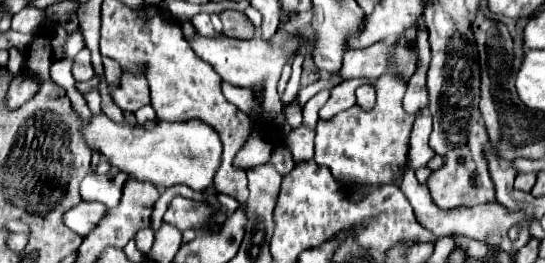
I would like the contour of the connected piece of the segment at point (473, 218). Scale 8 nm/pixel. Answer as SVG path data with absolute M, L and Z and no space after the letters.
M406 171L406 177L402 179L400 189L402 189L402 193L408 197L410 205L414 205L414 215L416 215L418 223L420 223L422 227L430 229L432 233L436 233L438 237L454 235L454 233L456 233L456 235L466 235L466 237L478 239L478 241L484 243L484 245L488 245L488 243L492 243L492 245L496 245L496 243L508 245L508 243L506 243L506 241L508 241L508 235L506 235L506 233L508 233L510 223L512 223L512 225L520 223L525 215L523 211L511 212L500 205L500 203L496 203L496 201L494 201L494 203L486 203L486 205L478 205L478 207L472 207L472 209L468 209L468 207L458 207L458 209L442 211L442 209L438 209L438 207L434 205L428 187L426 187L424 183L418 183L412 171Z

